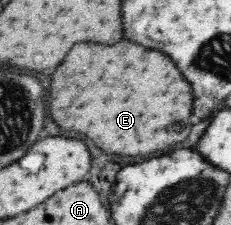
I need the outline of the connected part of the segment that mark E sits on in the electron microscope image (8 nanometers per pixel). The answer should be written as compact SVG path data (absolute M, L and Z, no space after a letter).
M120 40L118 44L76 44L66 60L58 66L50 84L50 114L62 128L86 130L90 136L102 142L94 142L108 154L140 156L156 150L164 150L176 142L182 142L190 134L190 114L192 114L192 86L186 78L178 78L180 72L174 68L168 56L160 52L148 52L144 46Z

